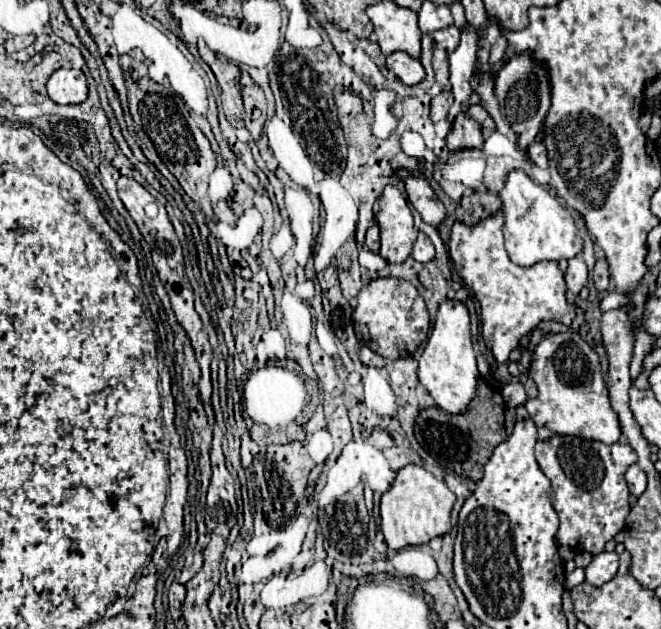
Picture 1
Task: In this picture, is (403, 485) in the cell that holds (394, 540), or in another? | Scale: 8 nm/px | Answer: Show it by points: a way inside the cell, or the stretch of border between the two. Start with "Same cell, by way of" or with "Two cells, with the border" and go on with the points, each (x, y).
Same cell, by way of (395, 540)

